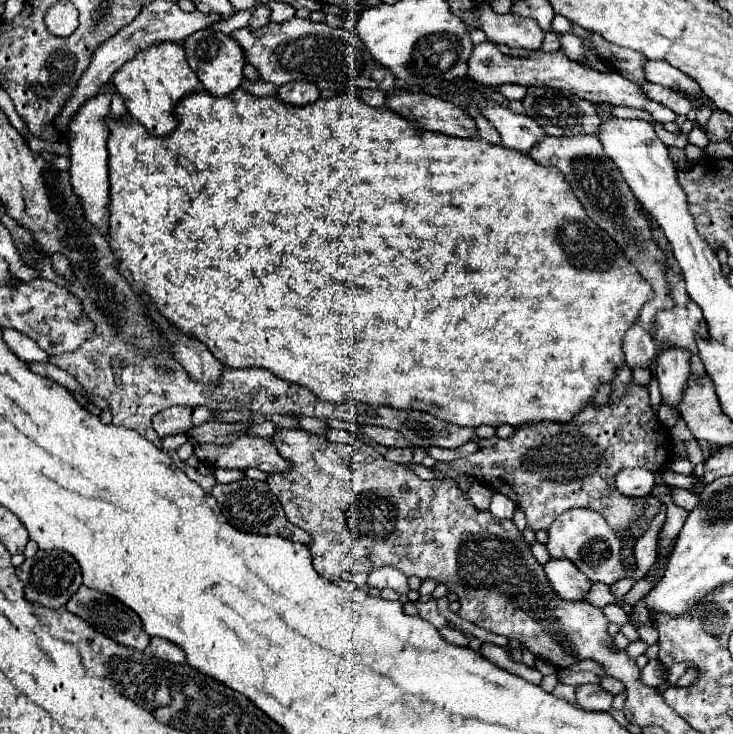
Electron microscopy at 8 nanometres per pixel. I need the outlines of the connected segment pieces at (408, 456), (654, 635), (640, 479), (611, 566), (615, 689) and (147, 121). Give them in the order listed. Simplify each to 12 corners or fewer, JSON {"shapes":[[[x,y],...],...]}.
{"shapes":[[[388,449],[386,459],[410,463],[414,453],[410,449]],[[653,624],[637,628],[641,640],[649,646],[658,642]],[[624,469],[614,487],[626,497],[646,497],[654,487],[648,469]],[[570,509],[548,529],[550,557],[592,583],[628,577],[620,539],[592,509]],[[600,677],[600,685],[612,695],[626,691],[622,681]],[[184,45],[142,49],[112,77],[150,135],[176,129],[198,85]]]}

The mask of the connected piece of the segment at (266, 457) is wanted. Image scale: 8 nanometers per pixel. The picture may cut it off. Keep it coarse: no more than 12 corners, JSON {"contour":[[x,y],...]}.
{"contour":[[238,435],[234,445],[195,454],[222,469],[286,473],[270,439]]}

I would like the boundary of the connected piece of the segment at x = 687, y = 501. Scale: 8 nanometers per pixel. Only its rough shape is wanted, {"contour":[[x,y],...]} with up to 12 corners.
{"contour":[[672,489],[676,505],[692,511],[698,503],[698,495],[686,489]]}

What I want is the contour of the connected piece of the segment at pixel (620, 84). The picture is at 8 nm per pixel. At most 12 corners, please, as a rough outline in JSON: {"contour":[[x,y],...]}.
{"contour":[[474,47],[468,79],[570,91],[592,103],[676,115],[620,73],[598,73],[562,51],[510,57]]}

